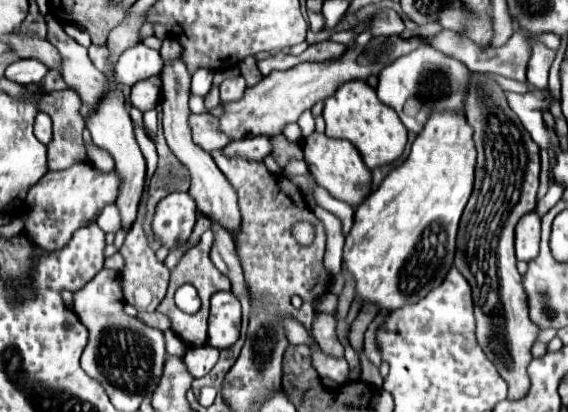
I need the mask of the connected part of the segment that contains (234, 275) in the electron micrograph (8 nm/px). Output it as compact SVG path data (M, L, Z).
M212 225L212 231L216 235L214 247L212 247L212 263L232 281L232 293L236 297L246 297L252 301L250 297L250 289L248 283L244 279L244 269L242 269L242 261L236 253L236 245L232 235L226 235L226 231L218 231L218 227Z

